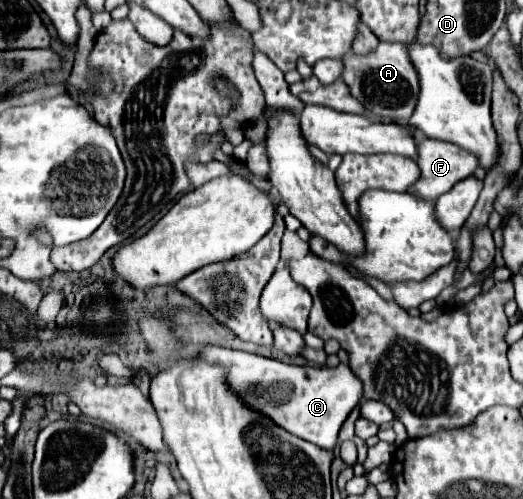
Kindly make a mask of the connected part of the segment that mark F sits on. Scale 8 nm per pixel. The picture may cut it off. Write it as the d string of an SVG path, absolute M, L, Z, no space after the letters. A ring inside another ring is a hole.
M420 140L420 152L416 158L418 166L420 166L420 180L416 184L412 184L412 188L408 188L408 192L420 200L436 200L440 194L448 192L456 182L468 178L476 168L478 168L478 160L474 154L466 152L464 148L450 144L450 142L442 142L442 140Z

